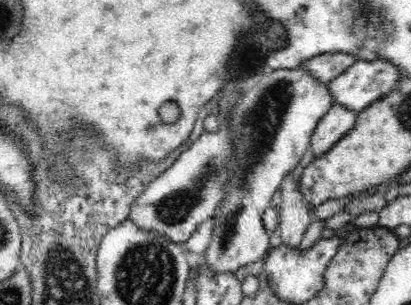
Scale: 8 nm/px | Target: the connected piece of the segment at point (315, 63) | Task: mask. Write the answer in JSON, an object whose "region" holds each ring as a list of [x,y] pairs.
{"region":[[[324,53],[300,62],[298,68],[308,72],[318,83],[330,83],[356,62],[356,57],[342,53]]]}

